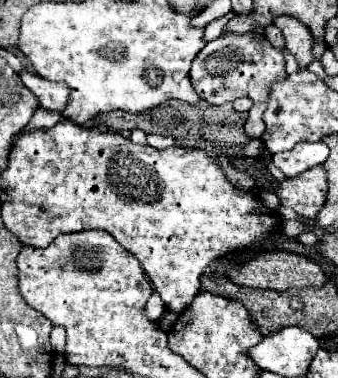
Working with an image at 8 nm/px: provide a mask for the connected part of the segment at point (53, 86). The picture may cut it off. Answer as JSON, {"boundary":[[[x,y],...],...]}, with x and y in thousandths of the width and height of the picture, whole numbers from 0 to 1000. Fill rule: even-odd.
{"boundary":[[[68,183],[56,204],[68,225],[92,235],[98,251],[109,251],[121,283],[151,288],[151,294],[186,294],[186,283],[198,278],[198,257],[204,257],[204,230],[192,220],[127,209],[121,198],[104,198],[80,183]]]}

